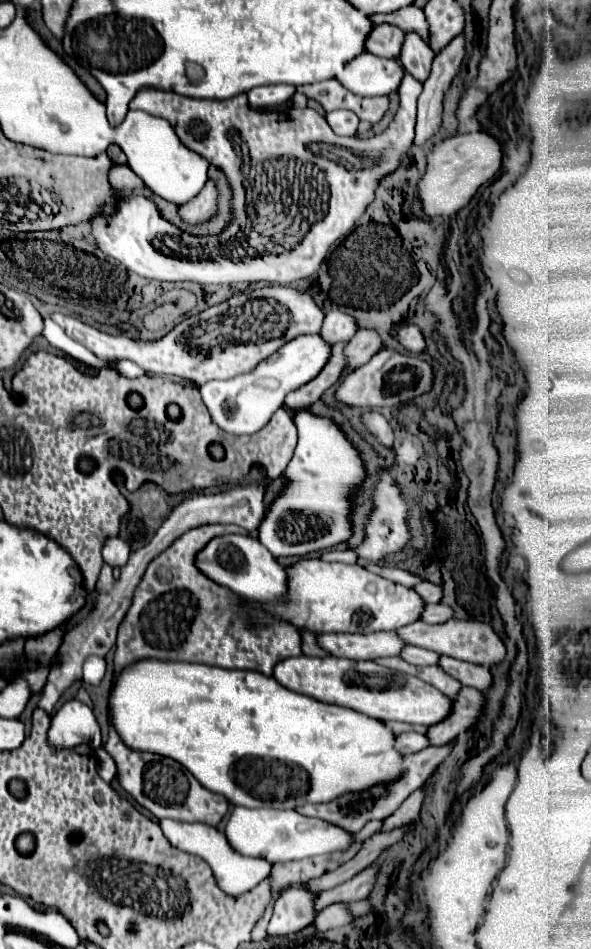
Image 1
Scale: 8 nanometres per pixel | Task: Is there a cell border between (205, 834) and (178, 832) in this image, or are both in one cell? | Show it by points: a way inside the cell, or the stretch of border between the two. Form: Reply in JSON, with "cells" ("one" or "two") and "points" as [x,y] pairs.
{"cells":"one","points":[[192,840]]}

